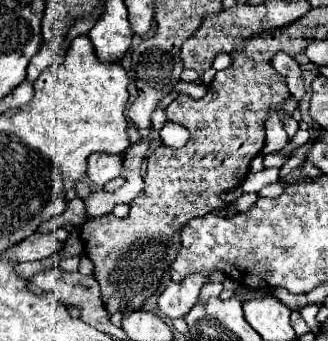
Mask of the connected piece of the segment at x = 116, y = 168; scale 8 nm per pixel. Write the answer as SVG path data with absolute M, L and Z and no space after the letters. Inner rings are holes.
M90 154L88 156L88 178L96 184L96 186L104 186L108 180L120 176L122 172L122 156L114 156L114 154Z

